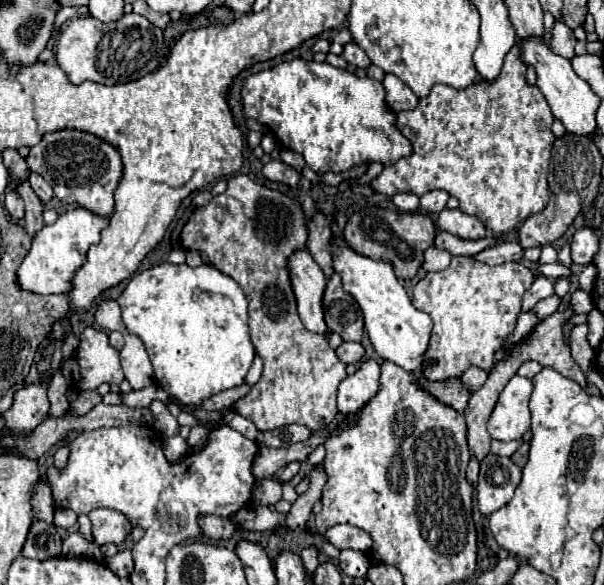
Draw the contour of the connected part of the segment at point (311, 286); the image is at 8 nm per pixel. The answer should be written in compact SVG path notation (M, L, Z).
M295 252L289 260L291 268L291 284L297 298L297 308L303 326L309 332L329 336L331 330L325 324L323 312L323 292L327 286L327 278L321 268L313 262L309 252Z

